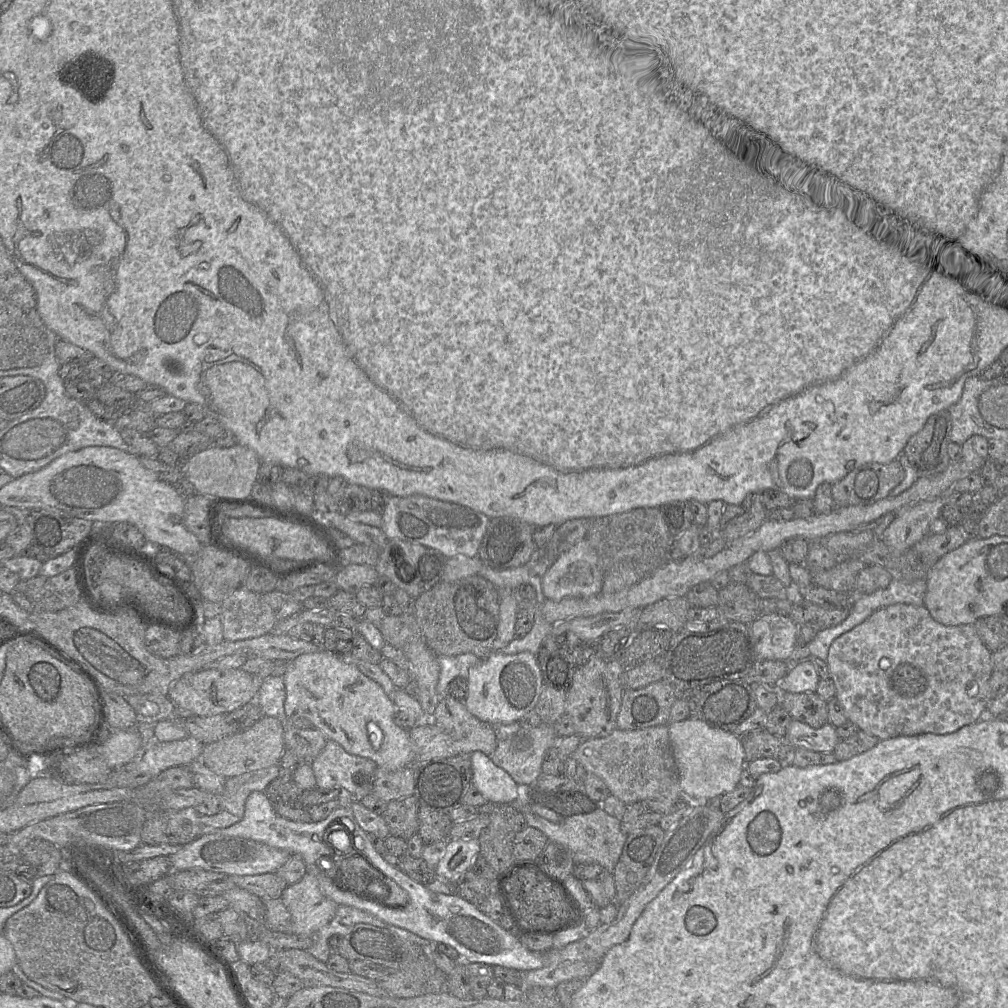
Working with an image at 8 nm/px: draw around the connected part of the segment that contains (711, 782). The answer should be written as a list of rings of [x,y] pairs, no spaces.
[[[693,718],[670,723],[668,729],[685,798],[705,801],[730,793],[739,785],[741,774],[746,768],[740,737],[732,732],[712,729],[703,721]]]

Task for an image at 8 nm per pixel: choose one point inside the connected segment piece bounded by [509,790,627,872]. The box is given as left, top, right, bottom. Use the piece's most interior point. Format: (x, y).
(596, 837)

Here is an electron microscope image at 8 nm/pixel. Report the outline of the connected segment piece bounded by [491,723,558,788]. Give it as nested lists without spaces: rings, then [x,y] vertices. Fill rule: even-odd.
[[[554,724],[520,727],[512,736],[498,741],[491,759],[521,788],[532,788],[542,775],[543,761],[557,736]]]

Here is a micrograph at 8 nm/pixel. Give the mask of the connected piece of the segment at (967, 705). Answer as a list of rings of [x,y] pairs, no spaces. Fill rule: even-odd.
[[[893,604],[876,610],[865,621],[836,638],[829,648],[826,663],[829,668],[830,679],[835,685],[835,698],[842,705],[847,721],[856,725],[860,731],[873,735],[879,740],[886,740],[899,736],[950,734],[980,720],[992,700],[989,684],[993,672],[991,654],[992,652],[984,645],[973,624],[945,626],[936,622],[924,606]]]

